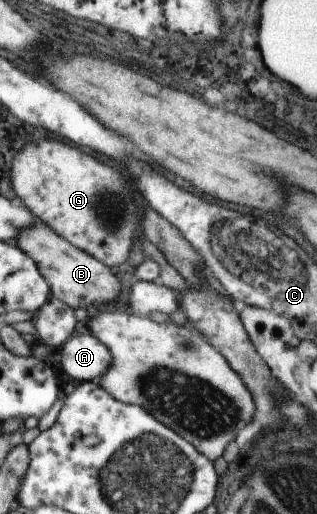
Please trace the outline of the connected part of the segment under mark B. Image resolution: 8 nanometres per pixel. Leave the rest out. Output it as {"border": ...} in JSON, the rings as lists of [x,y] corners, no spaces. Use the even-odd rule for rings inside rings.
{"border":[[[38,220],[34,227],[20,233],[16,243],[41,266],[42,273],[53,287],[53,297],[65,302],[73,310],[86,309],[90,305],[105,305],[116,301],[120,296],[122,283],[110,267],[105,262],[98,261],[93,254],[86,253],[86,250],[78,249],[78,246],[66,241],[53,227]]]}

